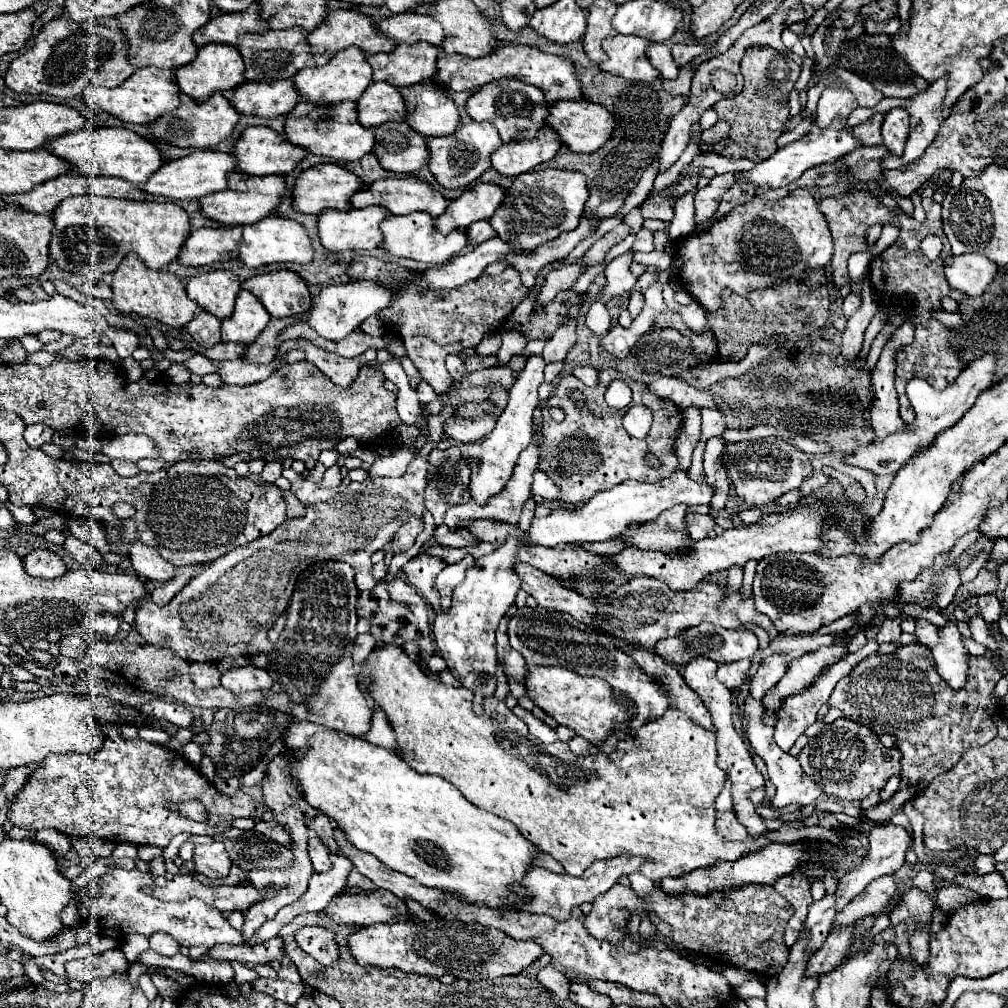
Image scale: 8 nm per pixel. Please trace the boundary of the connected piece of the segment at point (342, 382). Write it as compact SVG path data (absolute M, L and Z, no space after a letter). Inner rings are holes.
M297 338L295 340L295 348L303 350L305 352L305 360L315 364L323 374L327 374L339 386L349 386L353 382L355 374L359 372L361 362L375 360L375 356L377 356L377 350L369 348L359 358L341 358L341 356L335 356L335 354L329 354L329 352L317 348L307 338Z

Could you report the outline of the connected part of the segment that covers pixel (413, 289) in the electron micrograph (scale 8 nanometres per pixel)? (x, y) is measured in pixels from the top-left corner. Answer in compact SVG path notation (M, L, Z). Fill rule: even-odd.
M363 256L347 266L347 276L349 280L373 280L391 288L393 302L379 310L377 318L385 322L385 328L401 336L411 354L411 362L437 394L445 394L453 382L445 368L445 358L475 348L485 334L497 334L513 308L527 298L527 288L521 284L515 268L507 268L497 276L483 274L453 290L419 290L419 272L403 268L401 264L383 262L375 256Z

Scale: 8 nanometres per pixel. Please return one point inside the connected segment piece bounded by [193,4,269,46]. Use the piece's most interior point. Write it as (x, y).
(228, 28)

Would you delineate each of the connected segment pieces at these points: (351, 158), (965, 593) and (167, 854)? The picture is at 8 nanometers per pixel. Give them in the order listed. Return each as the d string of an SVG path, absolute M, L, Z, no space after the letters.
M301 100L287 114L285 136L289 142L297 142L307 152L333 158L337 162L355 162L361 156L369 154L375 144L375 130L359 124L357 104L349 100L337 104L315 104L309 100Z
M979 570L977 578L967 582L967 584L961 584L957 594L955 594L955 604L963 604L967 598L971 596L981 596L981 594L989 594L989 592L995 592L997 588L997 574L995 572L987 572L987 570Z
M187 832L177 834L177 836L175 836L175 838L169 842L169 846L163 850L163 858L175 860L175 858L177 858L177 854L179 854L179 846L181 846L183 842L187 842L191 836L193 836L193 834L187 834Z

